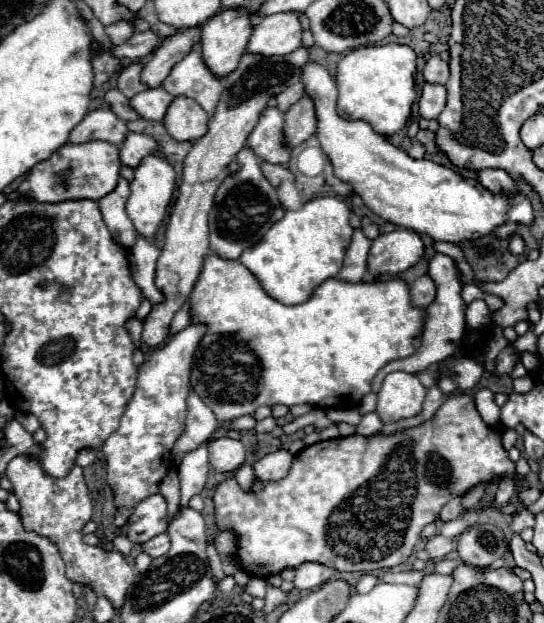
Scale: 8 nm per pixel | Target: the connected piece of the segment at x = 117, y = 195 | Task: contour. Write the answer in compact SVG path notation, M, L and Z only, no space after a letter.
M120 176L118 186L108 196L102 196L98 200L98 206L100 206L106 228L110 230L114 240L118 244L122 244L124 248L130 248L134 244L134 240L136 240L136 234L138 234L134 224L130 222L130 218L124 212L124 204L126 204L128 196L130 196L128 180Z

